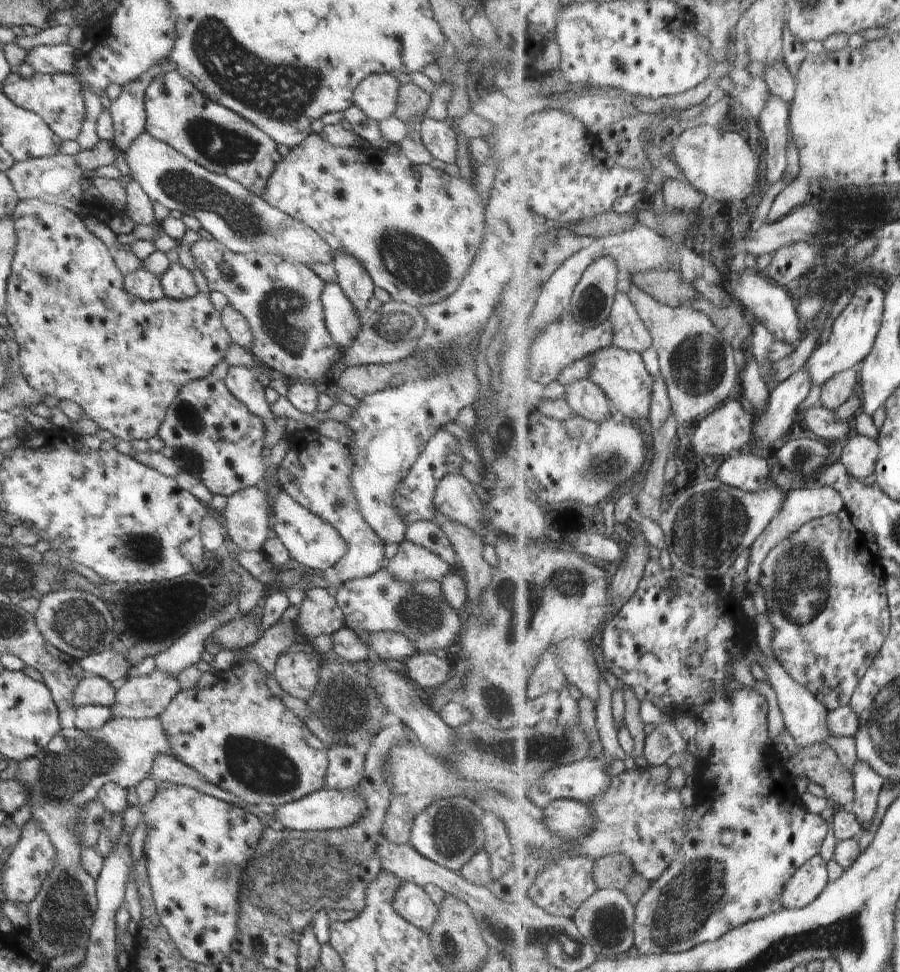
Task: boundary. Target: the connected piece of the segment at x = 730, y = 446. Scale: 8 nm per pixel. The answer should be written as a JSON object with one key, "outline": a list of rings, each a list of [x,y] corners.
{"outline":[[[732,397],[698,424],[694,432],[696,450],[706,456],[730,458],[751,447],[757,419],[744,406]]]}

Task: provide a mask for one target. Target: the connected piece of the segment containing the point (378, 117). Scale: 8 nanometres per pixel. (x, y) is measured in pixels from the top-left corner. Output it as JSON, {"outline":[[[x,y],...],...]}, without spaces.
{"outline":[[[390,73],[370,74],[354,88],[352,102],[369,118],[381,122],[395,114],[398,86]]]}

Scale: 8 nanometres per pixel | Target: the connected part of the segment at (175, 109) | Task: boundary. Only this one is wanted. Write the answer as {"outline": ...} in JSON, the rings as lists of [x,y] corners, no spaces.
{"outline":[[[166,69],[164,76],[156,76],[154,81],[148,84],[144,105],[145,132],[148,132],[150,136],[154,136],[161,142],[166,142],[166,145],[172,146],[172,149],[184,154],[189,160],[196,162],[206,170],[228,176],[252,194],[262,197],[268,176],[272,174],[274,166],[282,160],[276,147],[277,143],[270,136],[267,136],[242,116],[238,116],[228,108],[209,100],[186,78],[182,78],[178,72],[169,69]]]}

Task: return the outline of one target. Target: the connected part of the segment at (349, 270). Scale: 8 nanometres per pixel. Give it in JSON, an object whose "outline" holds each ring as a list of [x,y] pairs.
{"outline":[[[347,252],[333,254],[331,266],[336,272],[337,284],[350,300],[350,304],[356,308],[358,320],[363,322],[364,312],[369,309],[369,301],[373,298],[375,288],[368,272]]]}

